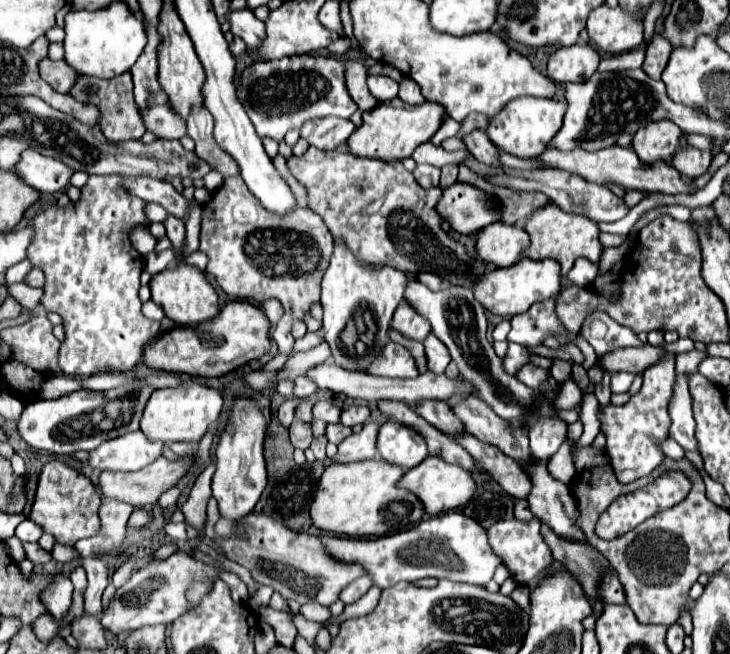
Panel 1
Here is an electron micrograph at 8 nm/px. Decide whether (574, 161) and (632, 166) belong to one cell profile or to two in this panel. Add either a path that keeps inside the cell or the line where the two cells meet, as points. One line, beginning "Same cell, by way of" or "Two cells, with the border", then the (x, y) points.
Same cell, by way of (605, 171)

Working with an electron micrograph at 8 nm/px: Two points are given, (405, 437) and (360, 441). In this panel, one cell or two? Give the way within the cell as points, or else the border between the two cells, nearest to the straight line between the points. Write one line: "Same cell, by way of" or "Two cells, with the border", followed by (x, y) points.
Two cells, with the border (377, 458), (377, 436), (381, 422)

